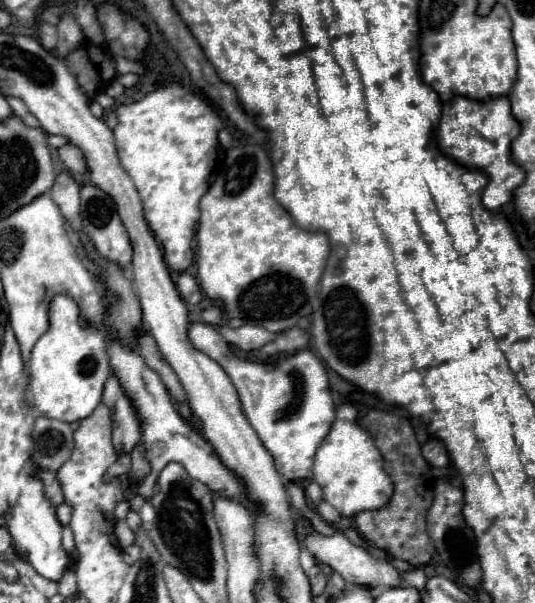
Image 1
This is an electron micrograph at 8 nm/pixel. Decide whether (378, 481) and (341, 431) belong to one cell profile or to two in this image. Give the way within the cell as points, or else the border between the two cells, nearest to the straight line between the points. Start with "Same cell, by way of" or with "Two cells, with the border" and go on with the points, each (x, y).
Same cell, by way of (350, 464), (348, 451)

